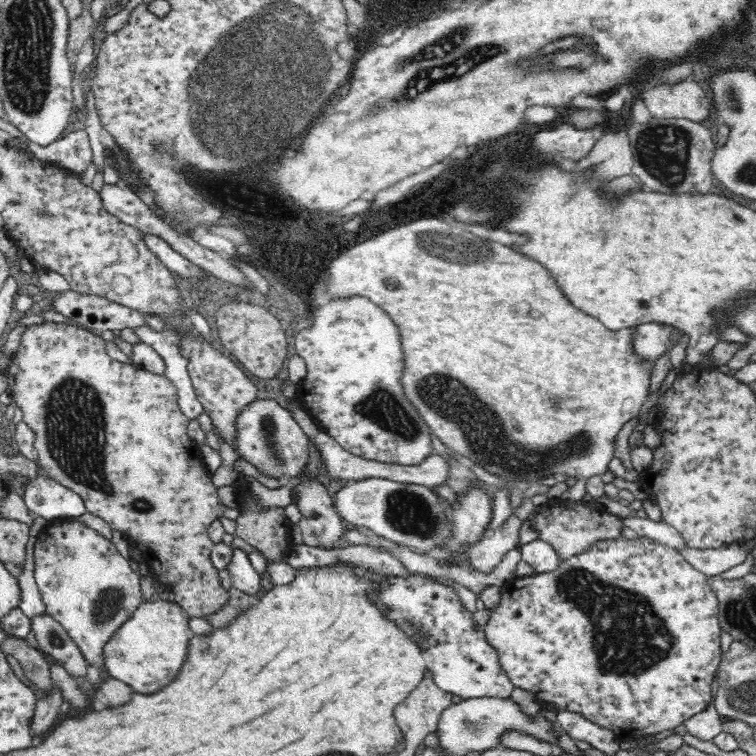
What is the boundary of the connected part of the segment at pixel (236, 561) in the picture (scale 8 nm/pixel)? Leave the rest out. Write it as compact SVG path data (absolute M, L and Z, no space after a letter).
M232 547L232 558L230 558L230 564L226 566L226 569L228 569L231 577L231 584L236 589L260 597L265 594L260 585L262 578L252 567L247 554L246 551Z

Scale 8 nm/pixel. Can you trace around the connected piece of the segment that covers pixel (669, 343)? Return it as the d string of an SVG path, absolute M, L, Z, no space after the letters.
M646 322L634 329L636 329L634 348L637 348L638 353L652 357L652 359L659 358L665 352L670 351L677 342L680 332L674 326L658 322Z

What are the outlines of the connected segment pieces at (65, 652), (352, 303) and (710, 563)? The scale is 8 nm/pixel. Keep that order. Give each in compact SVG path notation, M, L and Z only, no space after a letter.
M46 612L34 616L31 619L31 630L39 651L60 662L70 677L79 681L84 679L90 664L66 630L52 616Z
M334 297L312 310L312 322L296 334L294 350L306 363L306 378L298 384L297 397L319 428L348 452L368 460L399 466L418 466L432 455L432 429L410 403L400 384L404 352L396 324L368 297Z
M736 542L720 548L704 550L687 546L682 548L680 553L696 570L711 577L742 564L746 560L747 549Z

